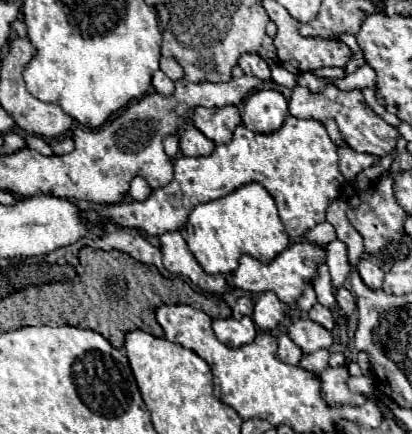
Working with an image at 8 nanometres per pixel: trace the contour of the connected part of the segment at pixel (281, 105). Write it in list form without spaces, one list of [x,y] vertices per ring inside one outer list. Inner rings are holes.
[[[257,90],[243,108],[243,124],[259,134],[271,134],[281,128],[289,110],[287,100],[277,90]]]

